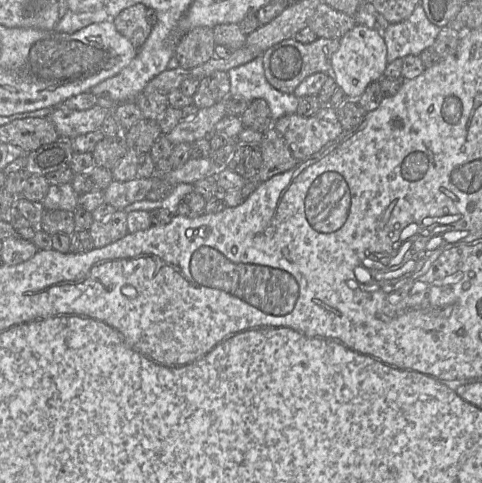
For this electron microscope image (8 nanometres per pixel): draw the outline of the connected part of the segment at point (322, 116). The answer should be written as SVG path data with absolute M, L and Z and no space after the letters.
M323 105L311 116L284 115L275 120L272 127L285 138L297 161L317 153L344 131L336 110L329 105Z

